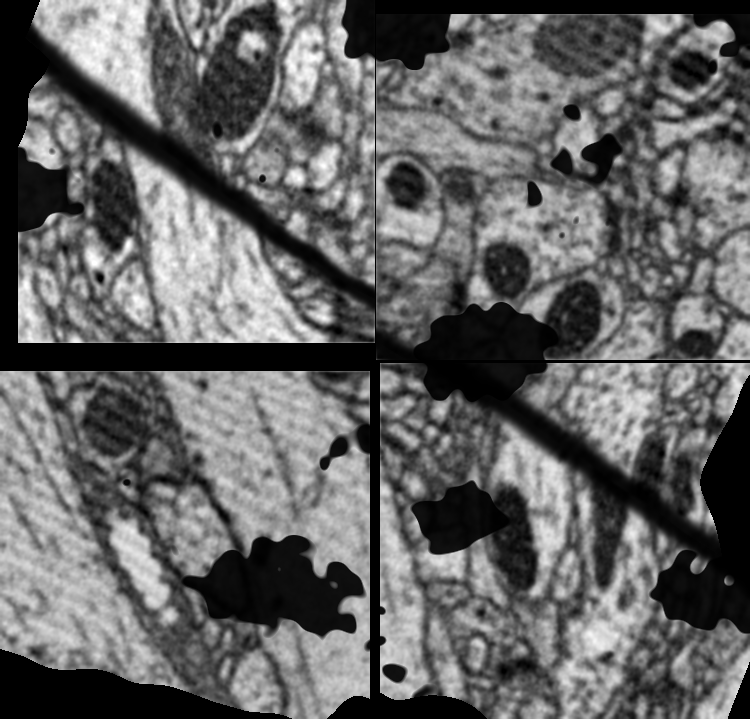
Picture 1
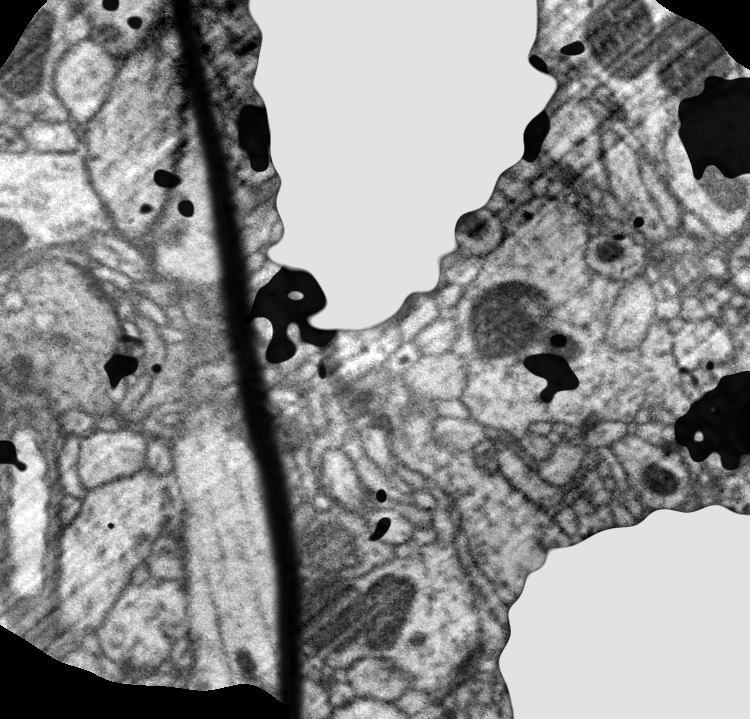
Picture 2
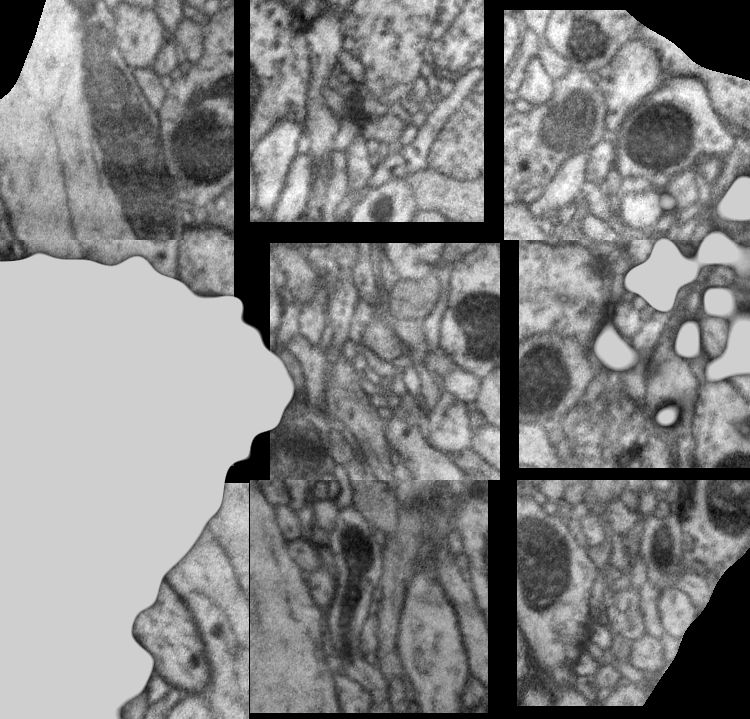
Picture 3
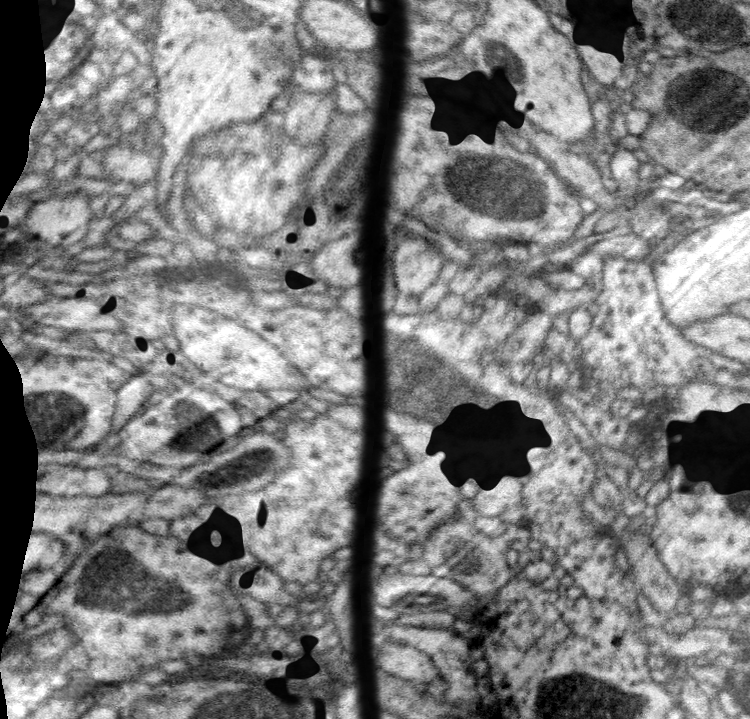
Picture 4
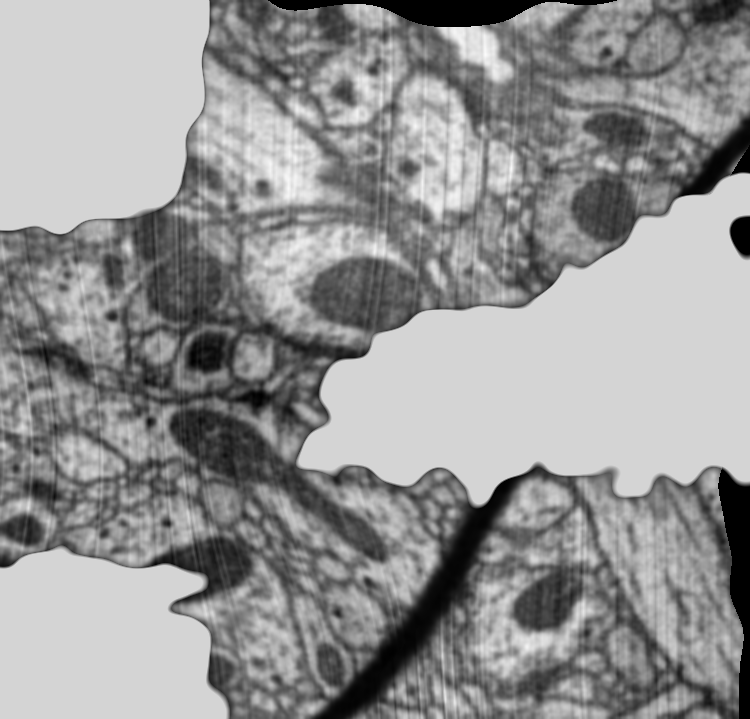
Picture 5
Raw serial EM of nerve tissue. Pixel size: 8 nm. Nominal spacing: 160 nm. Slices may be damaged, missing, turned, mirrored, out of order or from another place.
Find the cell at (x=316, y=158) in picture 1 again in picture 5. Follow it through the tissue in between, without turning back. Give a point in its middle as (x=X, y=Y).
(x=158, y=348)

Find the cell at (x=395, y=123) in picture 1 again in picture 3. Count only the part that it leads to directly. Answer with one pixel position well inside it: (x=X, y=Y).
(x=509, y=230)

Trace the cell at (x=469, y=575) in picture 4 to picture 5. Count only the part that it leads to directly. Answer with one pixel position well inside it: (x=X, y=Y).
(x=330, y=664)

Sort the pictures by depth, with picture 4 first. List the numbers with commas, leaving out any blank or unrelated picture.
4, 5, 2, 3, 1

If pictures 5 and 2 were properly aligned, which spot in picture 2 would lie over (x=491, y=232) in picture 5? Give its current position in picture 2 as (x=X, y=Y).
(x=144, y=411)

